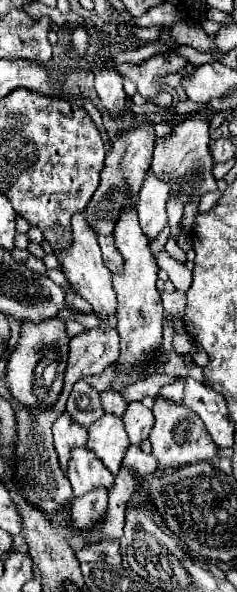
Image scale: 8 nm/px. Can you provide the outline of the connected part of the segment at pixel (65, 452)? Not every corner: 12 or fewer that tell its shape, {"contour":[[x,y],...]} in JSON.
{"contour":[[67,413],[53,423],[55,449],[67,471],[71,449],[87,443],[87,429]]}

